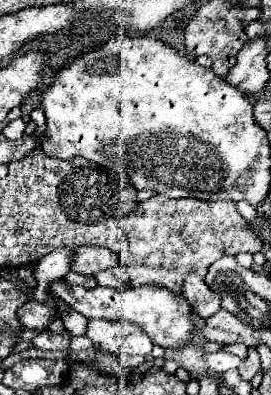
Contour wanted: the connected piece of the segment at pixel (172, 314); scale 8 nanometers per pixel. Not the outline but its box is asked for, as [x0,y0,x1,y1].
[49,281,195,349]

